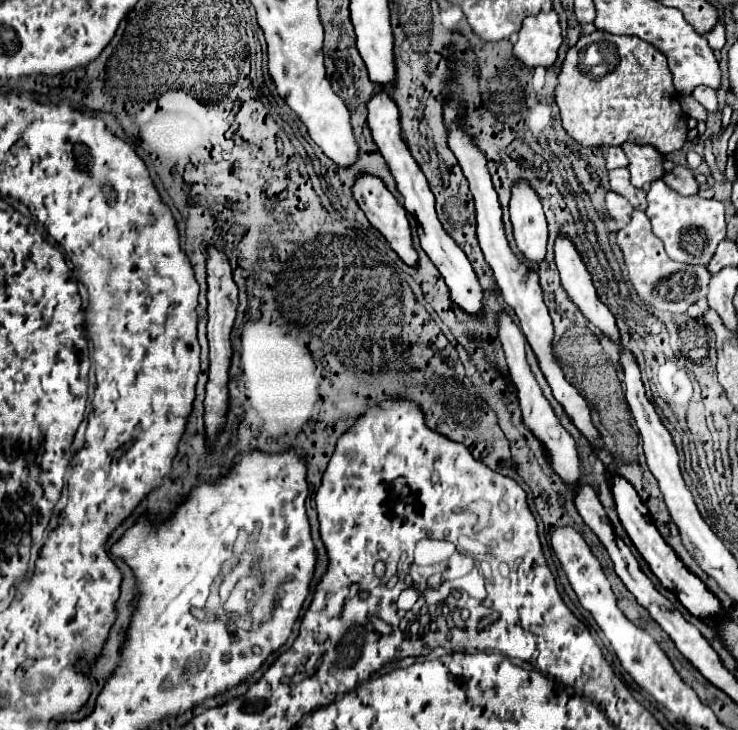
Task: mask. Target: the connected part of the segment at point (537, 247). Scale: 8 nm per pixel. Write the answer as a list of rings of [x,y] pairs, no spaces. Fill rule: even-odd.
[[[519,181],[513,187],[513,197],[509,203],[513,237],[517,249],[531,263],[541,263],[547,255],[547,221],[543,215],[541,201],[529,183]]]

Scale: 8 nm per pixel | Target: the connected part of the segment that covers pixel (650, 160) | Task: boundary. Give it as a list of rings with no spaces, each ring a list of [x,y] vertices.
[[[623,143],[621,149],[629,157],[629,173],[631,173],[631,183],[635,187],[647,187],[651,181],[659,179],[663,173],[661,159],[663,155],[657,153],[651,145],[635,145],[635,143]]]

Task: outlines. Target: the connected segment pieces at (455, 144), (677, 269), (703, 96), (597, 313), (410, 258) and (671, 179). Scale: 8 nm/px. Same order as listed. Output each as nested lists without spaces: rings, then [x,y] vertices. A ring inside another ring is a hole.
[[[445,103],[445,111],[443,111],[443,119],[445,119],[445,125],[449,127],[451,135],[449,135],[449,147],[453,149],[467,181],[469,181],[469,187],[471,187],[471,193],[473,193],[473,199],[475,199],[475,211],[477,211],[477,239],[479,239],[479,245],[481,245],[481,251],[485,255],[485,261],[491,265],[493,269],[493,275],[495,275],[495,281],[497,281],[497,287],[501,289],[501,295],[505,299],[505,303],[515,311],[515,315],[519,317],[521,321],[521,331],[523,335],[527,337],[529,345],[533,347],[537,359],[539,359],[539,367],[547,379],[547,383],[551,385],[553,389],[553,397],[563,405],[565,413],[573,419],[573,423],[577,425],[577,429],[581,429],[581,433],[585,433],[585,437],[589,437],[589,441],[599,447],[599,433],[597,429],[591,425],[591,415],[589,415],[589,407],[585,403],[585,399],[577,393],[577,389],[573,385],[569,385],[557,365],[557,361],[553,359],[553,351],[551,351],[551,339],[553,339],[553,325],[551,325],[551,317],[549,317],[549,311],[543,303],[543,293],[541,293],[541,287],[539,287],[539,281],[537,281],[537,273],[535,271],[529,271],[519,259],[517,255],[509,249],[509,243],[505,239],[505,231],[503,231],[503,221],[501,221],[501,207],[499,207],[499,201],[497,201],[497,193],[493,189],[493,183],[491,183],[491,177],[489,177],[489,171],[487,171],[487,161],[483,157],[483,153],[473,145],[469,133],[459,127],[459,117],[463,115],[463,109],[453,109]]]
[[[633,211],[631,221],[615,233],[615,241],[623,253],[625,267],[629,273],[629,283],[633,285],[639,299],[649,305],[651,309],[659,311],[671,311],[671,313],[683,313],[689,305],[693,305],[697,299],[707,295],[707,283],[711,279],[707,267],[697,265],[685,265],[675,263],[667,257],[661,241],[653,235],[651,229],[641,229],[643,225],[651,227],[651,221],[643,211]]]
[[[699,85],[693,93],[691,93],[709,113],[715,113],[717,111],[717,95],[715,95],[715,89],[709,89],[705,85]]]
[[[563,235],[555,241],[555,263],[561,273],[561,285],[567,291],[569,299],[579,307],[579,311],[603,331],[607,339],[611,339],[615,345],[621,347],[621,335],[615,325],[615,317],[611,311],[599,301],[591,275],[585,269],[577,249],[569,239]]]
[[[359,173],[355,177],[355,183],[353,183],[353,199],[357,201],[357,205],[363,209],[363,213],[367,215],[369,223],[379,229],[385,239],[389,241],[391,249],[411,267],[417,265],[417,253],[411,245],[411,229],[409,229],[409,221],[407,221],[407,215],[405,215],[405,209],[403,205],[389,193],[389,189],[385,187],[385,183],[377,177],[377,175],[371,175],[371,173]]]
[[[677,165],[673,171],[665,171],[661,177],[671,189],[675,189],[679,195],[695,195],[697,193],[697,181],[695,173],[687,167]]]

